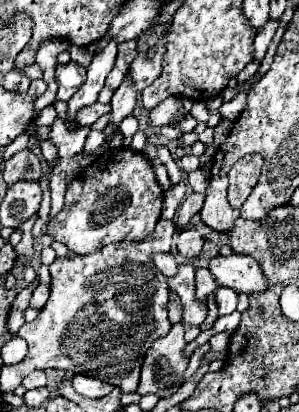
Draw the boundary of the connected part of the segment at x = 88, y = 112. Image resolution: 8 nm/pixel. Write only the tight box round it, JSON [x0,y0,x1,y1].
[76,101,110,125]

